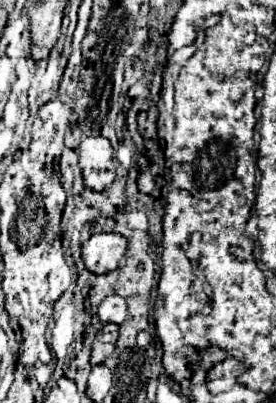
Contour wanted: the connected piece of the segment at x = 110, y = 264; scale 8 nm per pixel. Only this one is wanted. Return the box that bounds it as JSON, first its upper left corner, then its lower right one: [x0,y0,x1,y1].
[82,233,126,273]

